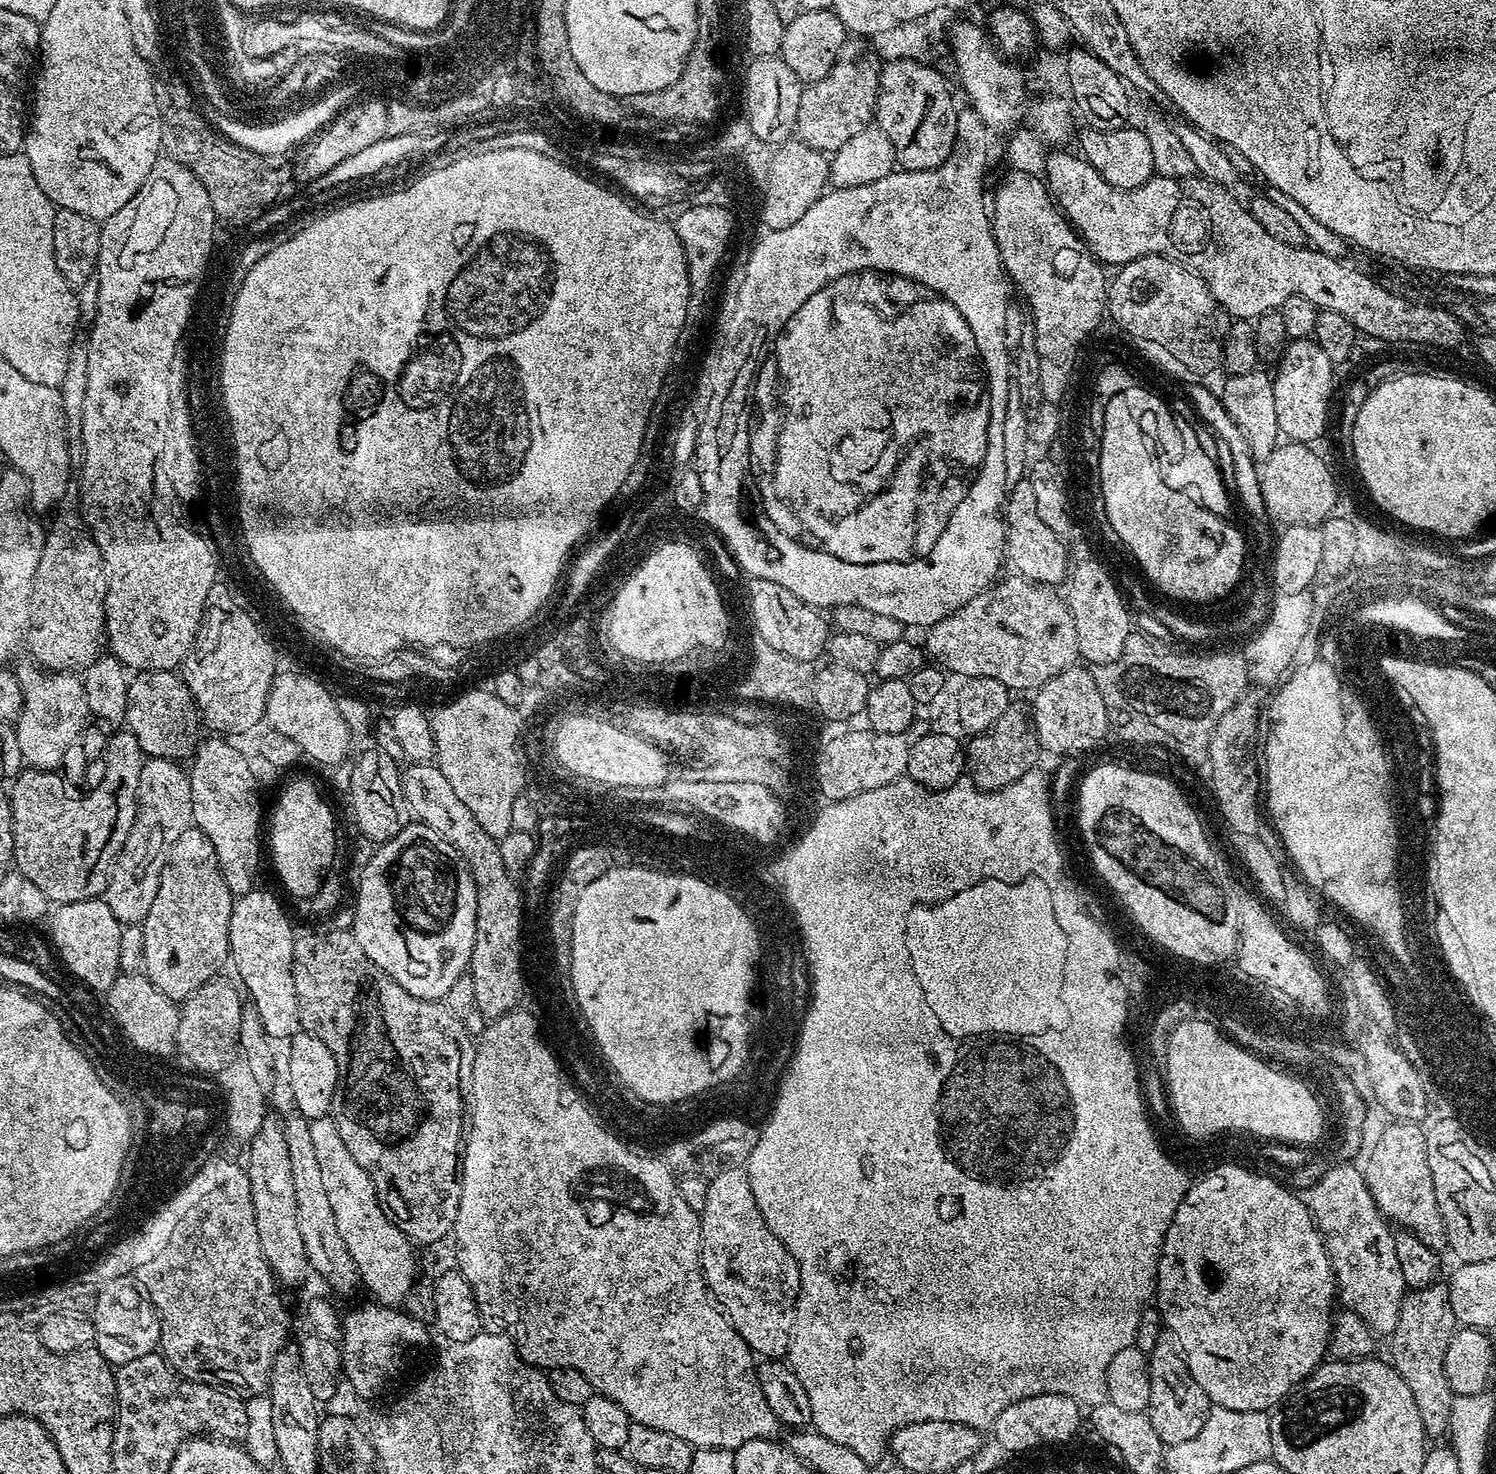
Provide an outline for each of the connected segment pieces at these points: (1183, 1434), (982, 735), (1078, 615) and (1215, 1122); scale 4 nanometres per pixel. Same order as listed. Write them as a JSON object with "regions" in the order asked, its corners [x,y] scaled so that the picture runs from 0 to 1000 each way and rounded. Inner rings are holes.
{"regions":[[[[777,903],[770,917],[767,918],[767,921],[769,929],[769,951],[766,957],[771,973],[778,981],[798,976],[806,965],[809,950],[806,943],[803,943],[803,940],[798,938],[798,932],[795,932],[787,908],[785,908],[783,904]]],[[[679,476],[674,477],[674,481],[658,497],[653,497],[646,505],[646,526],[649,531],[658,537],[664,537],[668,535],[675,533],[683,525],[691,523],[693,520],[693,515],[697,513],[695,501],[693,499],[693,494],[690,492],[690,484]]],[[[723,380],[717,383],[713,396],[714,402],[711,405],[718,420],[721,446],[728,451],[745,449],[750,444],[753,433],[757,428],[756,415],[747,393],[737,382]]],[[[803,692],[790,693],[783,701],[781,701],[781,714],[779,716],[778,730],[779,731],[780,746],[782,747],[783,754],[786,754],[785,762],[794,763],[797,765],[797,768],[813,768],[814,764],[834,764],[836,768],[848,768],[852,772],[857,772],[859,777],[862,777],[864,773],[878,773],[882,769],[882,754],[881,748],[877,746],[874,740],[872,739],[871,732],[866,732],[860,727],[858,727],[851,723],[846,718],[843,718],[839,714],[834,713],[826,705],[822,704],[814,695]]]]}

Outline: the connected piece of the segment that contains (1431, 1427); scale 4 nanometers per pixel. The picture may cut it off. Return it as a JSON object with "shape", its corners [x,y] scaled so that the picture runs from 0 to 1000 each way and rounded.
{"shape":[[[961,870],[953,874],[943,874],[939,879],[934,900],[927,907],[928,920],[933,931],[943,940],[948,960],[951,962],[953,975],[967,975],[969,972],[969,959],[972,946],[969,938],[967,936],[967,913],[974,902],[973,892],[969,886],[968,872]]]}

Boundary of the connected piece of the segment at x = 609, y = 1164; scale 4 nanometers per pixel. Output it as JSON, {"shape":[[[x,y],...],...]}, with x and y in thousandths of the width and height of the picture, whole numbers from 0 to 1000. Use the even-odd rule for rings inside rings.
{"shape":[[[340,689],[340,691],[338,691],[338,692],[336,692],[336,693],[335,693],[335,693],[334,693],[334,695],[332,695],[332,697],[330,697],[330,697],[329,697],[329,699],[328,699],[328,700],[326,700],[326,702],[324,702],[324,701],[323,701],[323,701],[322,701],[322,700],[321,700],[321,701],[320,701],[320,703],[320,703],[320,708],[319,708],[319,708],[318,708],[318,714],[318,714],[318,715],[317,715],[317,726],[316,726],[316,727],[316,727],[316,734],[315,734],[315,736],[314,736],[314,765],[314,765],[314,765],[313,765],[313,766],[312,766],[312,768],[311,768],[311,773],[311,773],[311,774],[310,774],[310,780],[309,780],[309,782],[310,782],[310,788],[309,788],[309,790],[309,790],[309,792],[308,792],[308,793],[307,793],[307,801],[308,801],[308,802],[309,802],[309,813],[308,813],[308,813],[307,813],[307,815],[307,815],[307,815],[306,815],[306,826],[305,826],[305,827],[305,827],[305,832],[304,832],[304,834],[303,834],[303,842],[304,842],[304,841],[305,841],[305,855],[305,855],[305,856],[306,856],[306,857],[307,857],[307,858],[305,858],[305,858],[306,858],[306,862],[307,862],[307,863],[307,863],[307,864],[309,864],[309,865],[309,865],[309,866],[310,866],[310,866],[311,866],[311,867],[311,867],[311,870],[314,870],[314,872],[315,872],[315,873],[316,873],[316,874],[316,874],[316,875],[317,875],[317,878],[318,878],[318,879],[318,879],[318,883],[319,883],[319,883],[320,883],[320,889],[320,889],[320,889],[321,889],[321,897],[322,897],[322,899],[322,899],[322,901],[323,901],[323,903],[325,903],[325,904],[336,904],[336,904],[339,904],[339,906],[340,906],[340,906],[342,906],[342,908],[342,908],[342,910],[344,910],[344,911],[344,911],[344,912],[345,912],[345,915],[346,915],[346,916],[346,916],[346,919],[347,919],[347,919],[348,919],[348,921],[349,921],[349,921],[350,921],[350,922],[350,922],[350,923],[351,923],[351,924],[352,924],[352,925],[352,925],[352,925],[356,925],[356,926],[357,926],[357,927],[358,927],[358,928],[360,928],[360,929],[362,929],[362,929],[366,929],[366,929],[367,929],[367,928],[375,928],[375,927],[376,927],[376,927],[381,927],[381,927],[382,927],[382,928],[383,928],[383,929],[384,929],[384,929],[389,929],[389,932],[392,932],[392,935],[394,935],[394,938],[395,938],[395,938],[396,938],[396,941],[396,941],[396,942],[398,942],[398,944],[398,944],[398,944],[399,944],[399,945],[400,945],[400,946],[402,946],[402,947],[404,947],[404,948],[405,948],[405,948],[408,948],[408,949],[408,949],[408,950],[410,950],[410,950],[410,950],[410,951],[413,951],[413,954],[416,954],[416,957],[418,957],[418,959],[419,959],[419,960],[420,960],[420,962],[420,962],[420,963],[422,963],[422,964],[422,964],[422,965],[423,965],[423,966],[428,966],[428,967],[429,967],[429,967],[434,967],[434,968],[435,968],[435,969],[436,969],[436,969],[437,969],[437,970],[445,970],[445,973],[451,973],[451,974],[452,974],[452,975],[453,975],[453,976],[456,976],[456,978],[459,978],[459,979],[459,979],[459,980],[461,980],[461,980],[463,980],[463,982],[463,982],[463,983],[466,983],[466,982],[488,982],[488,983],[490,983],[490,984],[491,984],[491,983],[492,983],[492,982],[493,982],[493,982],[493,982],[493,981],[496,981],[496,978],[501,978],[501,978],[502,978],[502,977],[513,977],[513,976],[514,976],[514,976],[519,976],[519,975],[521,975],[521,974],[521,974],[521,974],[522,974],[522,973],[521,973],[521,972],[521,972],[521,972],[521,972],[521,971],[523,971],[523,967],[522,967],[522,965],[521,965],[521,963],[521,963],[521,963],[520,963],[520,962],[517,962],[517,957],[515,957],[515,954],[512,954],[512,948],[509,948],[509,940],[507,940],[507,932],[506,932],[506,931],[505,931],[505,929],[506,929],[506,927],[507,927],[507,925],[506,925],[506,923],[505,923],[505,924],[504,924],[504,923],[503,923],[503,917],[503,917],[503,915],[503,915],[503,915],[502,915],[502,914],[501,914],[501,912],[501,912],[501,910],[499,910],[499,909],[497,909],[497,908],[496,908],[496,908],[495,908],[495,907],[495,907],[495,906],[493,906],[493,904],[493,904],[493,904],[492,904],[492,903],[491,903],[491,902],[491,902],[491,900],[490,900],[490,899],[489,899],[489,898],[489,898],[489,898],[488,898],[488,897],[487,897],[487,896],[487,896],[487,893],[486,893],[486,893],[485,893],[485,892],[484,892],[484,891],[483,891],[483,889],[483,889],[483,888],[482,888],[482,887],[481,887],[481,885],[481,885],[481,885],[479,885],[479,884],[479,884],[479,883],[478,883],[478,882],[477,882],[477,881],[476,881],[476,878],[475,878],[475,877],[474,877],[474,875],[473,875],[473,870],[473,870],[473,870],[471,870],[471,868],[471,868],[471,863],[470,863],[470,862],[469,862],[469,861],[468,861],[468,826],[467,826],[467,824],[467,824],[467,822],[466,822],[466,820],[465,820],[465,820],[465,820],[465,819],[463,819],[463,818],[463,818],[463,817],[462,817],[462,816],[461,816],[461,817],[459,817],[459,818],[459,818],[459,819],[457,819],[457,821],[448,821],[448,822],[447,822],[447,824],[445,824],[445,825],[433,825],[433,826],[429,826],[429,825],[425,825],[425,824],[421,824],[421,822],[412,822],[412,824],[406,824],[406,818],[401,818],[401,817],[400,817],[400,815],[392,815],[392,814],[401,814],[401,813],[398,813],[398,807],[397,807],[397,806],[396,806],[396,807],[394,807],[394,806],[393,806],[393,805],[401,805],[401,801],[408,801],[408,799],[406,799],[406,796],[402,796],[402,795],[401,795],[401,794],[416,794],[416,795],[413,795],[413,796],[410,796],[410,798],[418,798],[418,801],[420,801],[420,796],[422,796],[422,798],[424,798],[424,795],[425,795],[425,796],[426,796],[426,795],[428,795],[428,799],[429,799],[429,798],[430,798],[430,791],[429,791],[429,788],[428,788],[428,794],[426,794],[426,786],[426,786],[426,786],[425,786],[425,784],[424,784],[424,784],[423,784],[423,783],[422,783],[422,782],[421,782],[421,781],[418,781],[418,779],[416,779],[416,778],[415,778],[415,777],[414,777],[414,776],[414,776],[414,775],[412,775],[412,773],[410,773],[410,773],[409,773],[409,771],[406,771],[406,769],[406,769],[406,768],[404,768],[404,767],[402,767],[402,765],[400,765],[400,765],[399,765],[399,763],[398,763],[398,761],[398,761],[398,760],[396,760],[396,757],[394,757],[394,756],[393,756],[393,754],[392,754],[392,754],[391,754],[391,753],[390,753],[390,750],[390,750],[390,750],[389,750],[389,749],[388,749],[388,746],[386,746],[386,746],[386,746],[386,744],[385,744],[385,742],[384,742],[384,742],[384,742],[384,741],[382,741],[382,738],[381,738],[381,737],[380,737],[380,736],[380,736],[380,735],[379,735],[379,735],[378,735],[378,731],[377,731],[377,730],[375,730],[375,727],[374,727],[374,727],[372,727],[372,725],[372,725],[372,722],[370,722],[370,720],[369,720],[369,718],[368,718],[368,717],[368,717],[368,716],[367,716],[367,715],[366,715],[366,714],[365,714],[365,713],[364,713],[364,712],[364,712],[364,710],[362,710],[362,707],[361,707],[361,706],[359,706],[359,705],[358,705],[358,703],[358,703],[358,702],[358,702],[358,697],[357,697],[357,697],[356,697],[356,695],[356,695],[356,693],[355,693],[355,692],[352,692],[352,691],[351,691],[351,690],[346,690],[346,689],[345,689],[345,690],[343,690],[343,689]]]}

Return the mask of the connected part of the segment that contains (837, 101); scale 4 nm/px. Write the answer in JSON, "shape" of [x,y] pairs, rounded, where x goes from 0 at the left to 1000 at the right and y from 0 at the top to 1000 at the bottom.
{"shape":[[[568,26],[564,29],[558,40],[557,45],[552,53],[547,53],[547,56],[539,58],[536,64],[536,69],[533,69],[533,80],[532,81],[531,94],[539,99],[551,104],[559,103],[568,94],[571,94],[574,88],[581,86],[586,78],[586,67],[588,58],[590,40],[585,35],[582,29],[576,26]]]}

